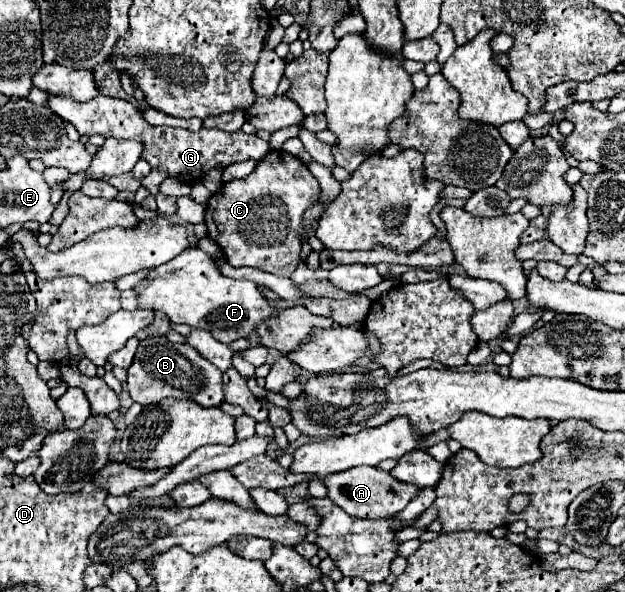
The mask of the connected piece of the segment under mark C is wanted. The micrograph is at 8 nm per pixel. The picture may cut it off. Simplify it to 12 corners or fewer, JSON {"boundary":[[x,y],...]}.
{"boundary":[[268,152],[206,208],[228,264],[290,276],[320,184]]}

